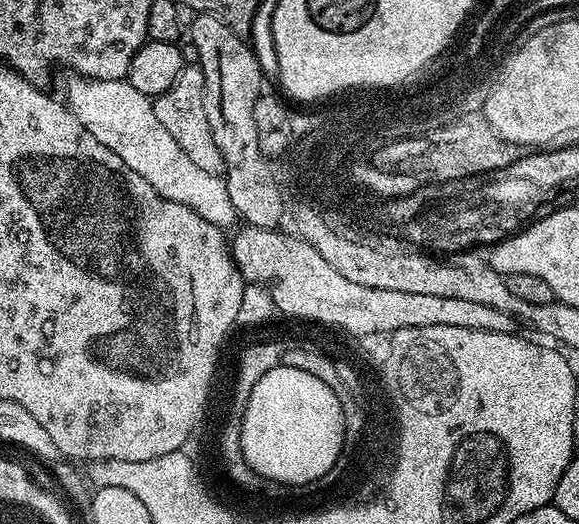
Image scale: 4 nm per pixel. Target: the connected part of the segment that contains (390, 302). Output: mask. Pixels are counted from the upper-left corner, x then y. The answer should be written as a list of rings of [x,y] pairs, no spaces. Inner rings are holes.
[[[245,224],[237,228],[236,234],[230,237],[230,252],[237,271],[249,285],[263,285],[274,299],[277,310],[288,317],[301,317],[304,321],[312,321],[317,326],[323,321],[334,321],[339,325],[347,325],[348,329],[357,333],[369,333],[375,338],[380,333],[391,335],[400,329],[416,327],[470,327],[474,331],[494,331],[495,333],[516,333],[516,318],[506,315],[506,311],[498,311],[498,307],[489,307],[483,303],[474,303],[471,299],[446,299],[442,295],[421,295],[415,291],[382,291],[378,287],[362,287],[362,283],[350,283],[346,275],[334,271],[326,259],[309,241],[299,235],[291,237],[288,233],[280,233],[279,228],[263,229]]]

